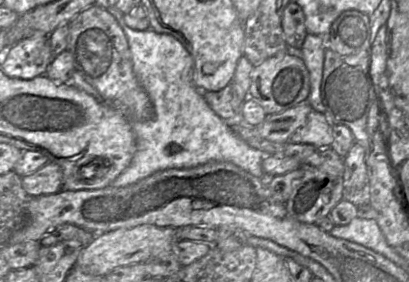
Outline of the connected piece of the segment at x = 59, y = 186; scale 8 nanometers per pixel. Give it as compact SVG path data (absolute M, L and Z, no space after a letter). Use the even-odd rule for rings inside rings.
M49 161L34 173L23 176L22 185L31 197L57 193L63 189L62 169Z

